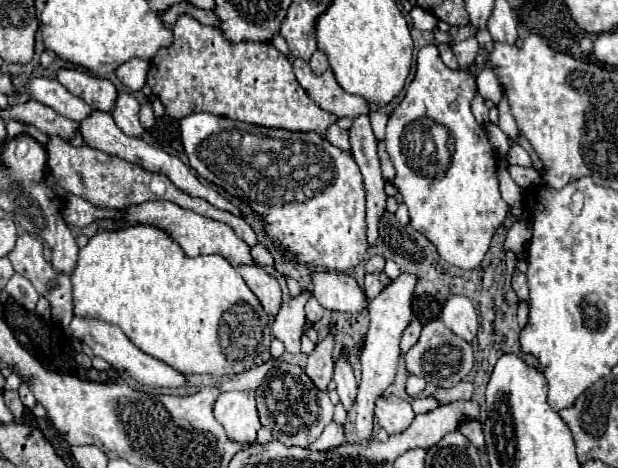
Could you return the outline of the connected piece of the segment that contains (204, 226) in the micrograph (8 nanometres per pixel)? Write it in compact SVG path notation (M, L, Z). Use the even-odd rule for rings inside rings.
M153 200L153 202L141 202L141 204L131 204L129 208L123 210L123 218L121 220L109 220L109 218L101 218L95 220L99 224L99 228L103 230L115 230L121 228L125 224L149 224L155 226L163 232L167 232L171 236L173 242L177 242L183 252L187 256L199 256L199 254L221 254L229 260L231 266L239 266L239 264L253 264L253 258L249 254L249 246L245 242L241 242L235 232L217 220L205 218L193 210L185 210L173 202L165 202L165 200Z

